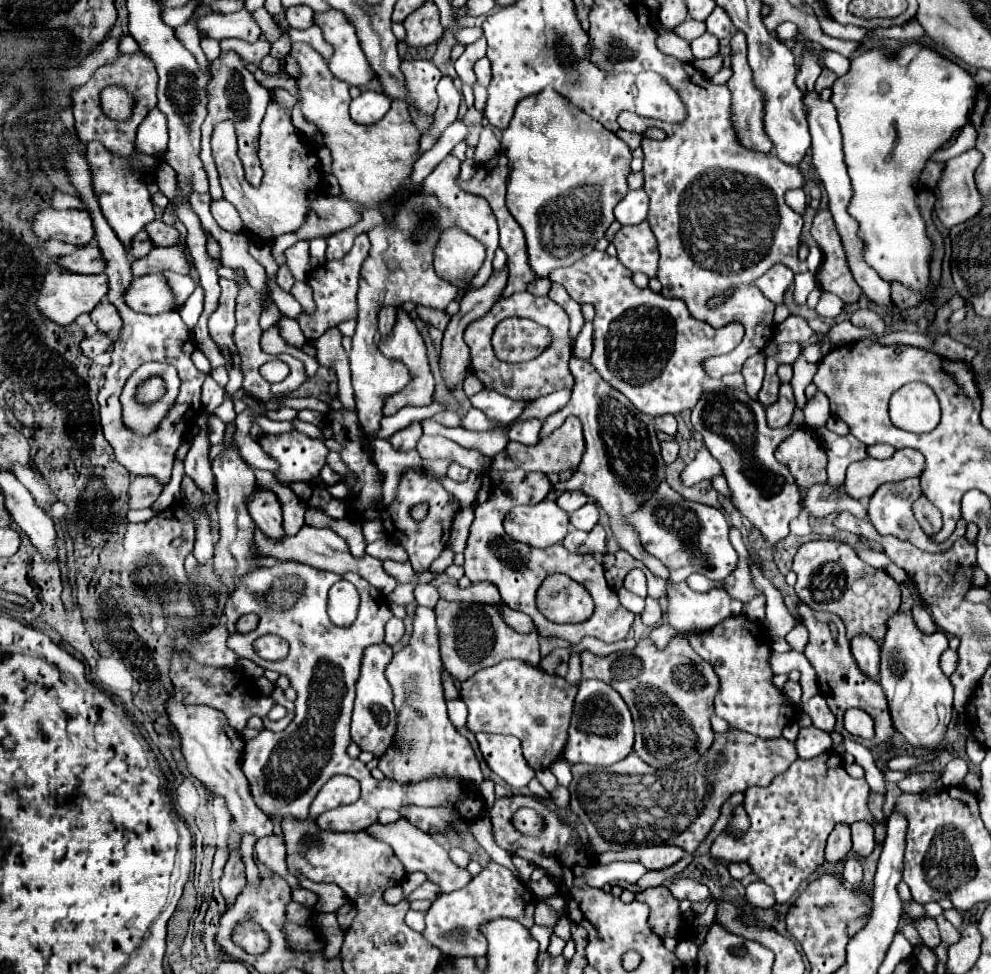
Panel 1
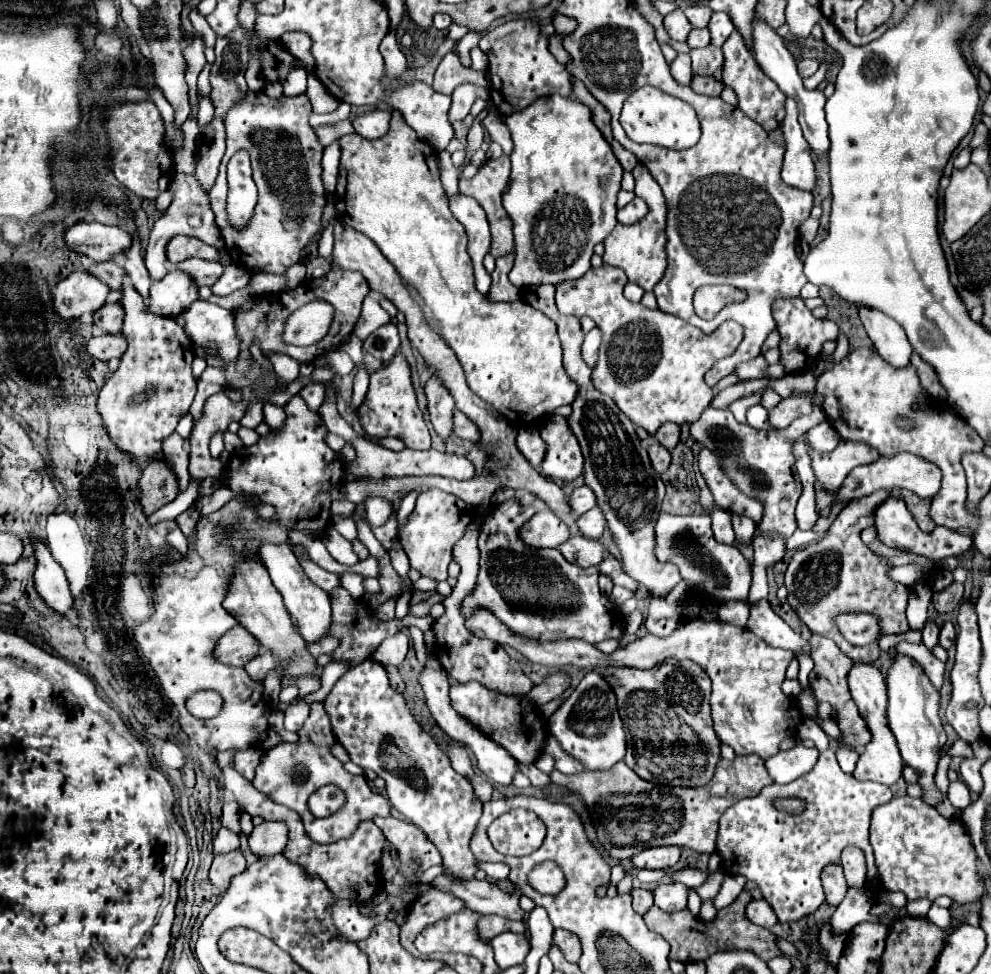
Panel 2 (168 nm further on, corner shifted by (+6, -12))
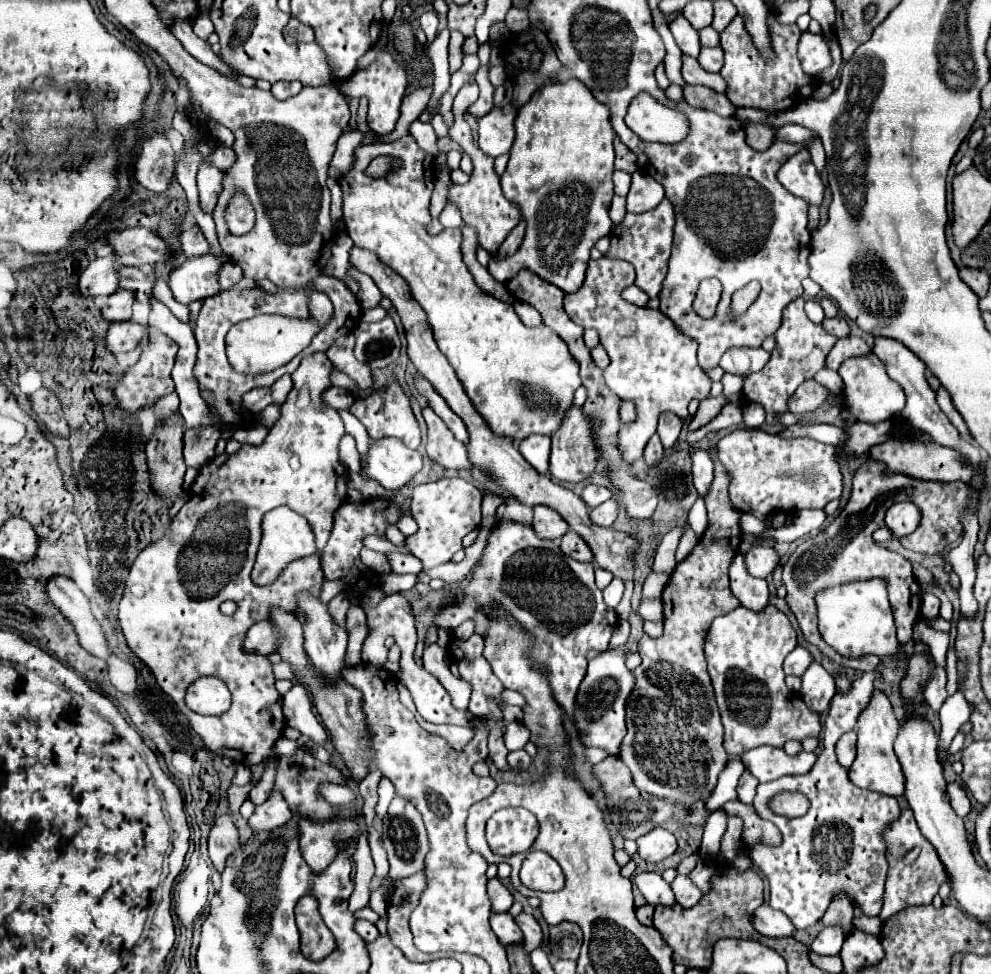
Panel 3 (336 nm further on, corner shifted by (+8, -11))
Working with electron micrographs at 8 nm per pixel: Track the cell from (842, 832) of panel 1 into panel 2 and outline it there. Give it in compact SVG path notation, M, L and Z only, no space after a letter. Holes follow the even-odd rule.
M827 864L821 872L821 880L827 894L827 902L837 906L845 898L845 892L847 892L847 882L845 882L841 864Z

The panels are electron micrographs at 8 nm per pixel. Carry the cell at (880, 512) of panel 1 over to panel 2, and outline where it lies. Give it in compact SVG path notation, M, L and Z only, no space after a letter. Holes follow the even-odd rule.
M887 498L877 510L875 510L875 530L877 530L877 540L881 540L885 546L891 548L899 548L903 552L911 552L911 554L921 554L925 558L949 558L949 556L957 556L969 550L969 546L973 544L973 540L965 534L959 534L949 528L937 526L931 534L919 530L919 526L915 524L915 520L911 518L905 500L901 498Z

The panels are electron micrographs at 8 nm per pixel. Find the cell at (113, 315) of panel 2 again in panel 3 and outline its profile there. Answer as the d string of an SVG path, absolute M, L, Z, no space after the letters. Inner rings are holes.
M117 289L117 291L109 297L109 301L105 303L105 307L101 309L101 311L103 311L103 317L105 317L109 323L131 319L133 301L135 301L135 293L133 293L133 291Z

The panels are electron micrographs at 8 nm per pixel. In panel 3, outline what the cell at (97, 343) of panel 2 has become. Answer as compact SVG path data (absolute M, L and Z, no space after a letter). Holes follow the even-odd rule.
M133 321L111 323L107 331L107 349L113 353L133 351L145 339L145 333L147 333L147 327Z

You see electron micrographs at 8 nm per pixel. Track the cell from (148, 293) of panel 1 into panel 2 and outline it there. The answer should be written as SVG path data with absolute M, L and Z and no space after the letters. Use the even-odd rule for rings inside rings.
M173 270L165 278L153 282L147 310L157 316L177 318L195 300L197 300L197 286L193 284L193 280L187 274Z

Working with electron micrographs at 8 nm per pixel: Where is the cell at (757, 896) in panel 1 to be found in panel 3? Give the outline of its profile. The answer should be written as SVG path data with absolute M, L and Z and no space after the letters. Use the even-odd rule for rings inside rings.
M761 905L753 917L753 927L759 935L781 939L781 937L793 937L797 931L795 925L787 919L787 915L771 909L769 905Z

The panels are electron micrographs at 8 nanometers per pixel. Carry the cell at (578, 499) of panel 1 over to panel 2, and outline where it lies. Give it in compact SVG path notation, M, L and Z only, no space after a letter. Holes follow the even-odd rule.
M581 486L581 488L573 490L573 494L569 496L569 508L571 508L571 512L573 512L575 518L581 516L583 512L591 510L595 504L597 504L595 502L595 494L587 486Z

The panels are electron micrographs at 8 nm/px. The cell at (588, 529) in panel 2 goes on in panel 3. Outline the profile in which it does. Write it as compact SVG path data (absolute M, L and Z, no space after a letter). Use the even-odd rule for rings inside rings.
M609 499L607 503L591 509L591 521L595 525L601 525L601 527L611 527L613 521L617 519L617 515L619 515L617 499Z

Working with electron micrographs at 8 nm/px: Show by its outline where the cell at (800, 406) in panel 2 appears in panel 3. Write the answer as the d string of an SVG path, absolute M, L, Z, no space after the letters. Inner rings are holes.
M809 379L789 399L789 411L791 413L815 411L819 407L825 407L829 399L831 399L831 391L823 385L819 385L815 379Z

